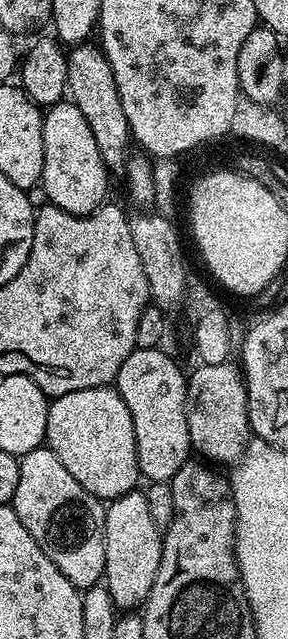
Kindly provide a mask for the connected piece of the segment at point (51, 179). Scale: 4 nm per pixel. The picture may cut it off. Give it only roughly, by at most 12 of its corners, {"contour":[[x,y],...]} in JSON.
{"contour":[[84,113],[43,114],[49,206],[90,215],[108,172]]}

